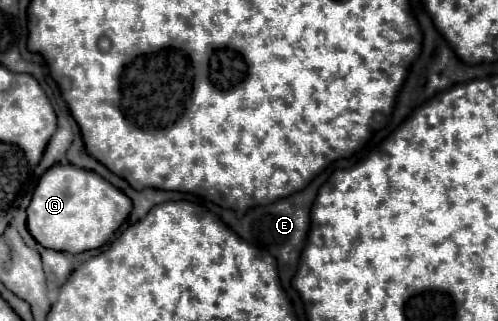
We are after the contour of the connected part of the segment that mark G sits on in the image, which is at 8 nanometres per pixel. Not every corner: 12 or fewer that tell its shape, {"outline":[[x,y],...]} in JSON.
{"outline":[[55,164],[27,228],[77,254],[121,228],[129,196],[99,174]]}

